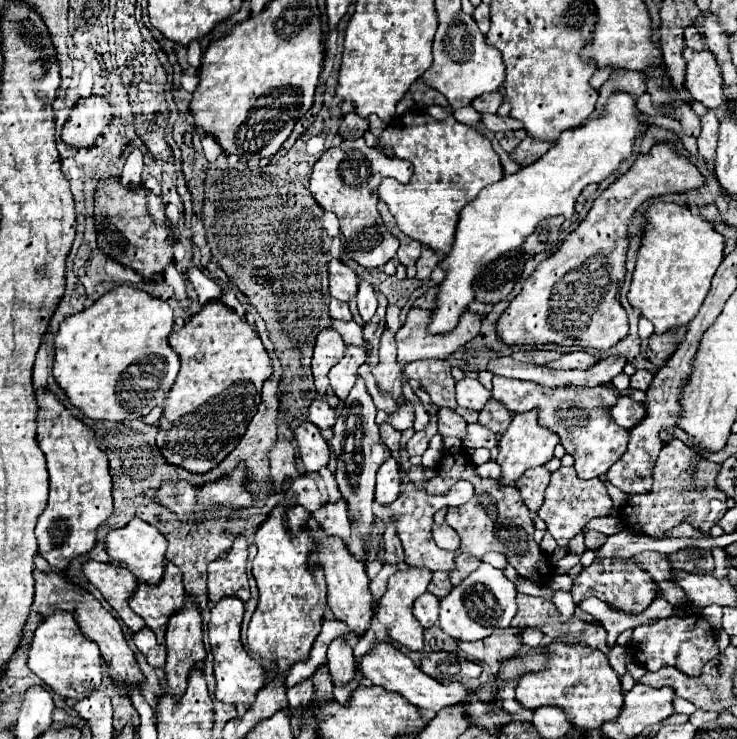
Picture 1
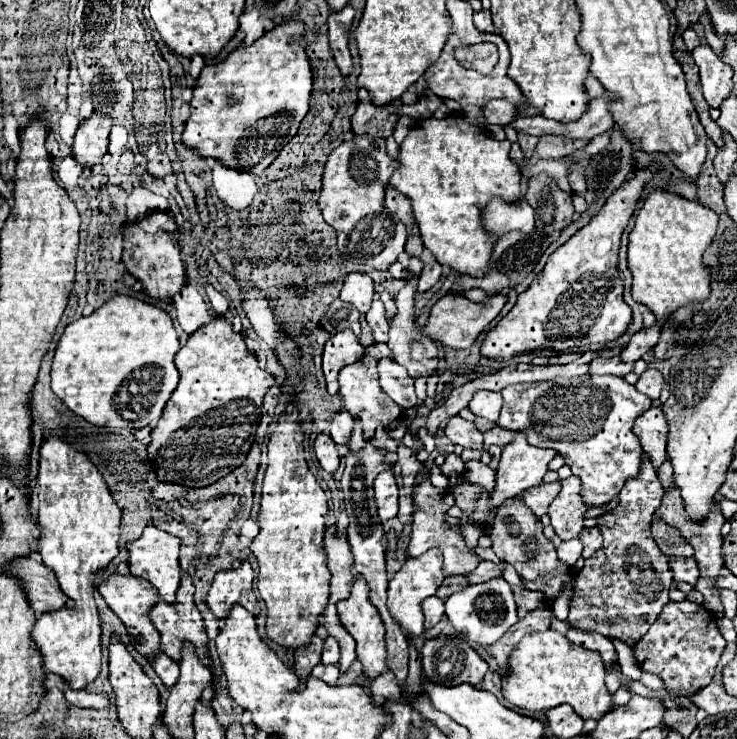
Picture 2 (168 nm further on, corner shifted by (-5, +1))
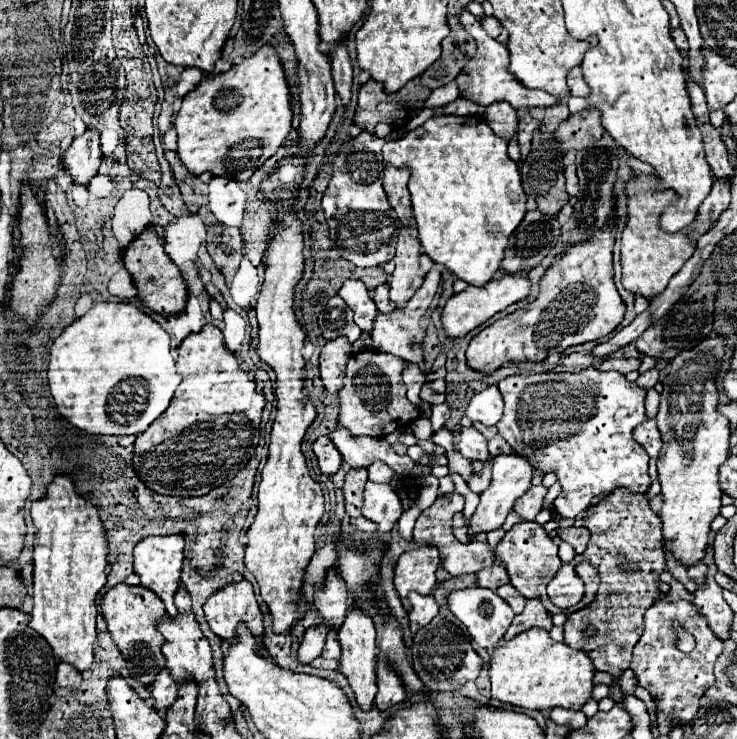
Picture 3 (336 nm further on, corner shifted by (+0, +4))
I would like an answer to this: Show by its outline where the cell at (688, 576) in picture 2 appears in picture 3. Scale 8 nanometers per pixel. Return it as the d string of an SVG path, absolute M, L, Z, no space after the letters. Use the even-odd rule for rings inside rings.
M704 562L690 564L690 568L688 568L688 576L690 576L696 584L702 584L702 582L704 582L704 576L706 576L706 564L704 564Z

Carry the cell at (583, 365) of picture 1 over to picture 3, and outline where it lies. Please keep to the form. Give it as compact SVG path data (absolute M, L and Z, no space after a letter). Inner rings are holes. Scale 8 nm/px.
M610 358L610 360L604 360L600 364L602 370L616 370L620 374L626 374L626 372L632 372L632 370L638 370L640 366L640 360L638 358Z

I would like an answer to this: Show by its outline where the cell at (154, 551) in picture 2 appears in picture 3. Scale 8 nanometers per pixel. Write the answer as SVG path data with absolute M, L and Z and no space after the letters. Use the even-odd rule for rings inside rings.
M174 534L174 536L146 536L134 548L134 572L140 576L140 584L158 594L158 598L166 606L168 616L176 616L174 594L180 586L182 558L184 558L184 536L180 536L180 534Z

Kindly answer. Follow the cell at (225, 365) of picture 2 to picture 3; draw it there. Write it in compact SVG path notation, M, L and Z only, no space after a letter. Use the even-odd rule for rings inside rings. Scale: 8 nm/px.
M206 324L200 332L184 338L178 348L176 368L182 374L178 392L174 392L170 408L146 432L138 434L134 442L134 470L138 478L158 494L202 496L232 480L236 472L242 470L244 464L254 456L260 436L260 416L266 402L264 396L258 394L256 382L250 380L250 374L240 368L234 352L226 348L222 330L218 326Z

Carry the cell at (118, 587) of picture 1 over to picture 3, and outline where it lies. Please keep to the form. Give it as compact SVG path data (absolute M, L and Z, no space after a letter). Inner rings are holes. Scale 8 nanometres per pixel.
M116 584L100 598L100 612L106 618L108 632L112 634L118 650L130 664L130 674L142 684L152 684L154 676L164 668L164 656L160 652L162 636L156 630L156 622L166 616L162 600L158 600L158 596L144 586Z

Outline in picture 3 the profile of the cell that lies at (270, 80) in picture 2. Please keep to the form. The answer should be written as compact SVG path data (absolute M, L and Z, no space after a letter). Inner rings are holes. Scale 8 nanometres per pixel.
M262 46L256 54L242 60L222 74L206 74L200 84L182 98L174 126L178 134L178 156L192 174L210 170L214 176L248 180L286 140L292 130L292 94L278 52Z

